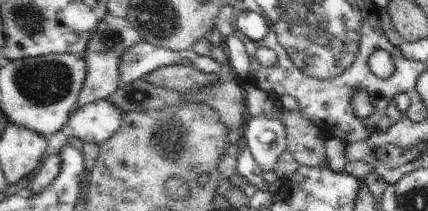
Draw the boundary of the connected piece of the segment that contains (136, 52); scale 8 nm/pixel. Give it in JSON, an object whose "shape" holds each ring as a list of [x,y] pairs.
{"shape":[[[141,40],[123,54],[119,64],[119,84],[122,87],[136,80],[145,79],[151,72],[167,65],[193,67],[205,74],[218,74],[222,66],[210,56],[197,55],[193,50],[173,52]]]}

